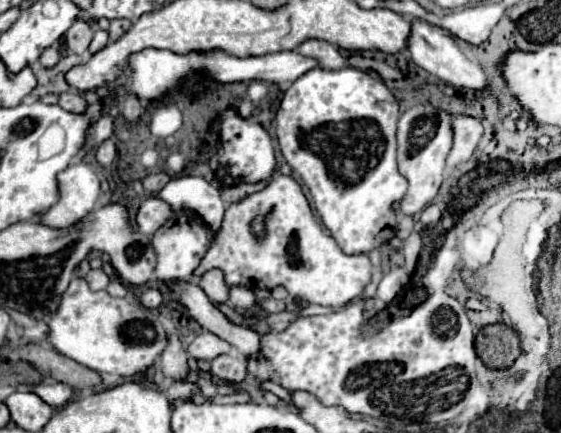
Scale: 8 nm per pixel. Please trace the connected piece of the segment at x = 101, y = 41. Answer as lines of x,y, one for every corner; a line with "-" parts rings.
96,29
96,33
94,33
94,39
92,39
90,47
88,47
88,53
90,53
90,55
94,55
98,49
104,49
106,45
108,45
108,33
106,33
106,31
100,31
100,29

